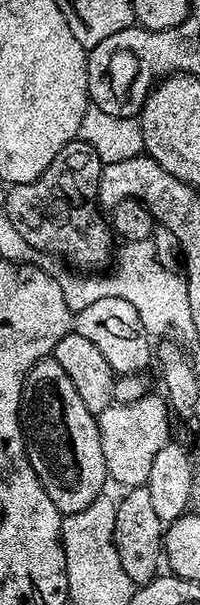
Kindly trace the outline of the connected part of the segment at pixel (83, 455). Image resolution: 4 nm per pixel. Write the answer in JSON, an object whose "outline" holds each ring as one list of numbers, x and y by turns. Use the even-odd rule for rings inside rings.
{"outline":[[55,356,44,357,24,376,24,386,20,396,20,423,24,430,24,446,28,452,30,463,46,491,50,495,50,503,58,507,62,515,77,513,94,499,98,499,105,492,104,484,109,484,106,455,102,455,102,439,100,438,100,422,97,414,82,403,74,383,70,383,70,375,58,367]]}

